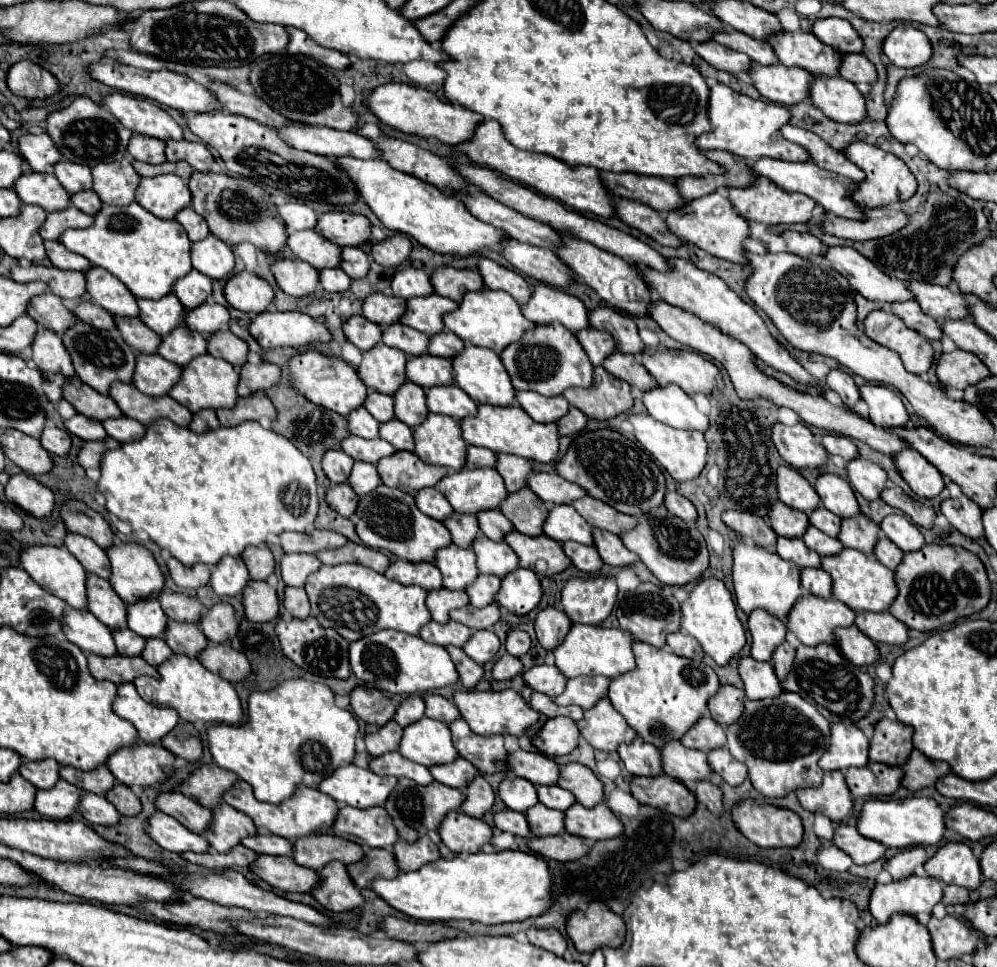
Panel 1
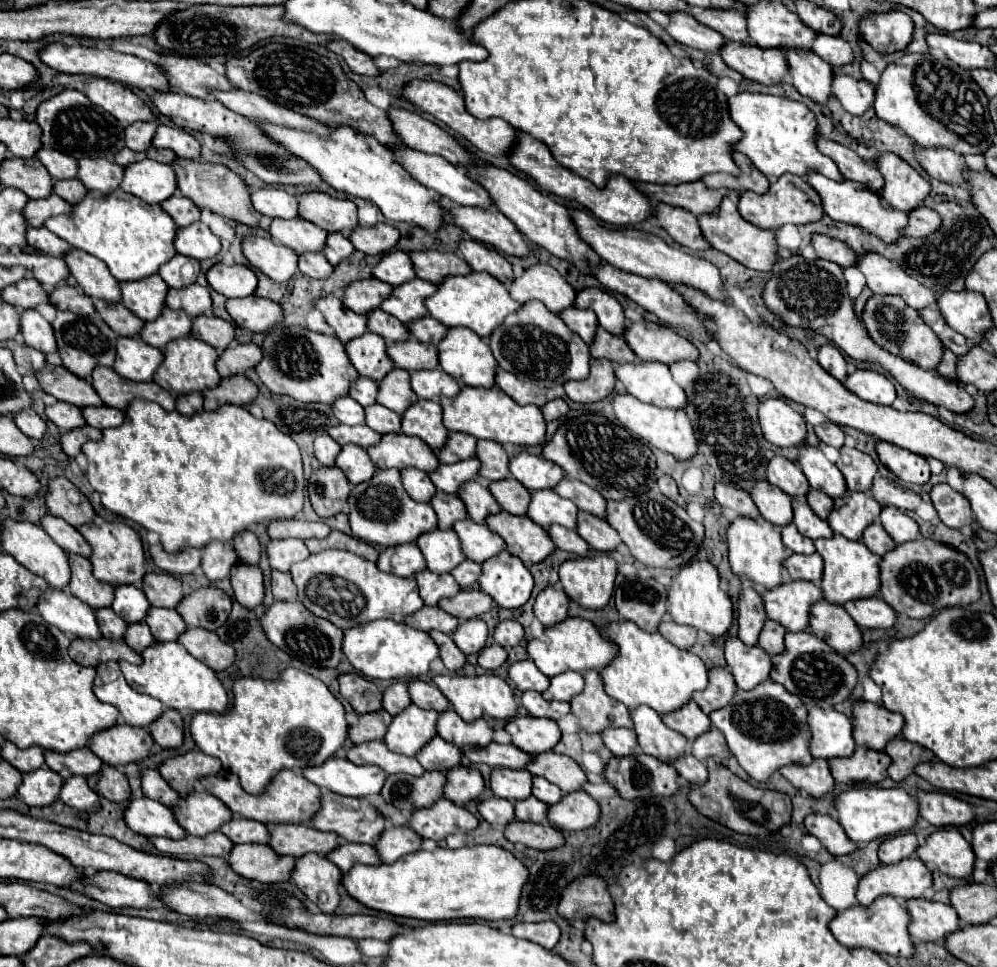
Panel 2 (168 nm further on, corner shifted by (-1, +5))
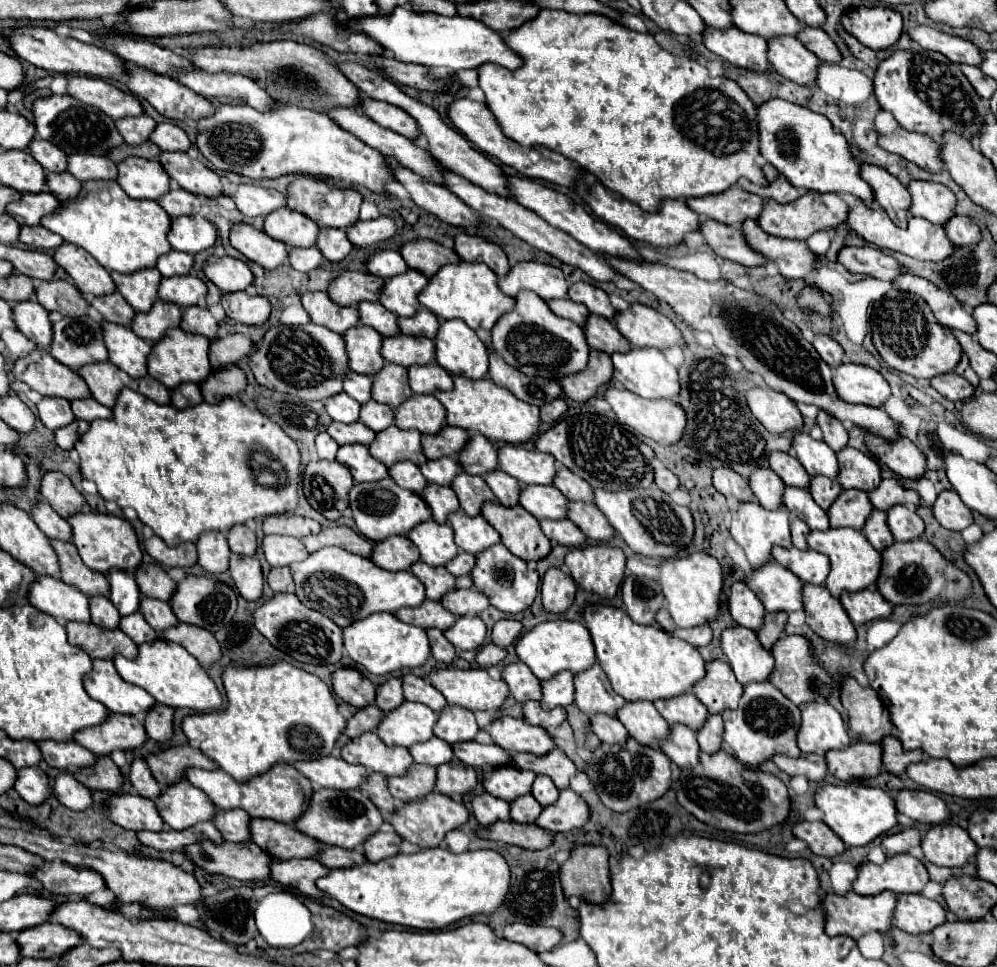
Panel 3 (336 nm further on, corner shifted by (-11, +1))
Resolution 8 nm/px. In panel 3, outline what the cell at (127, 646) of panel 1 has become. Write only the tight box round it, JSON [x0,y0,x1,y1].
[89,597,121,629]

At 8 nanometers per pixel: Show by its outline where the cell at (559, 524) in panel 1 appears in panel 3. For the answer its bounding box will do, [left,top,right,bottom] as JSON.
[519,485,567,519]

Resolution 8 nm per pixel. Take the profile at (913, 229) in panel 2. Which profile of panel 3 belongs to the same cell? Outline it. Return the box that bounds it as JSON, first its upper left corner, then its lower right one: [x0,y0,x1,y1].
[945,215,981,247]

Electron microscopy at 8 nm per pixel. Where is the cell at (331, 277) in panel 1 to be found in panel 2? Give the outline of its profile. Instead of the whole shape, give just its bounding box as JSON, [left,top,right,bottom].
[299,253,333,279]

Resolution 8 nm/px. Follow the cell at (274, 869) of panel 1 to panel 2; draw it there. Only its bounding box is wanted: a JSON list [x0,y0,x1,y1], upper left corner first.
[229,845,295,883]

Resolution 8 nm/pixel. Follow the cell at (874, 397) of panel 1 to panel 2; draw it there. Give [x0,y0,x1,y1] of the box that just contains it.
[843,369,897,405]

